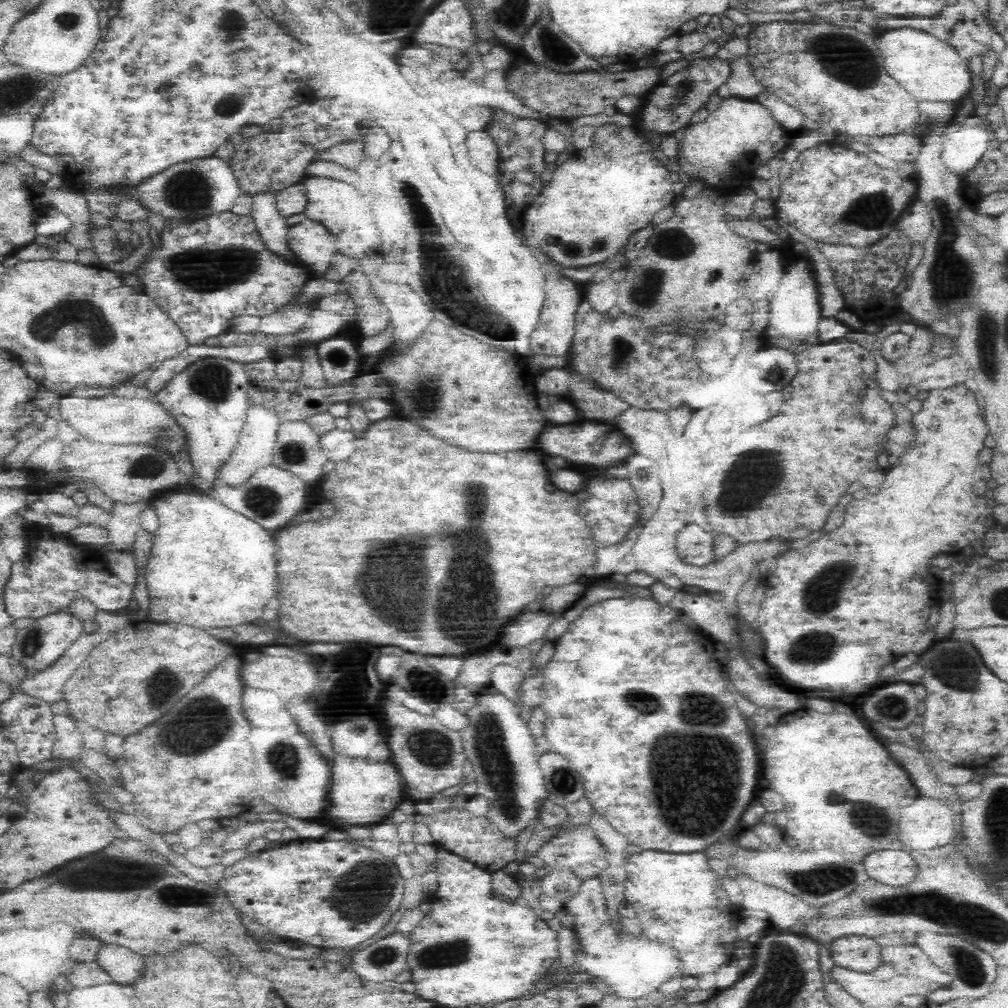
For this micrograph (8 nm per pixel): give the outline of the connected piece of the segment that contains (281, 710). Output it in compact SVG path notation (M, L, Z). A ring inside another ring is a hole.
M245 684L242 688L241 706L242 712L248 720L250 726L254 728L277 729L284 725L284 714L286 714L288 707L283 707L283 700L274 691L262 690L260 688L253 688Z

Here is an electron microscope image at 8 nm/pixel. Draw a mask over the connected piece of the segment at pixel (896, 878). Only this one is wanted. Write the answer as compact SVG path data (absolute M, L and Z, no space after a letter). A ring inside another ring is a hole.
M878 850L867 856L862 863L868 875L884 886L908 886L918 876L918 865L910 850Z

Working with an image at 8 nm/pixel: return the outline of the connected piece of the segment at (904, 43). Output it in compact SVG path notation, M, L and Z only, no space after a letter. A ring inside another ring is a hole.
M882 26L876 33L876 44L882 53L884 68L887 74L890 74L903 90L908 90L919 104L923 101L958 104L970 93L968 90L972 90L970 82L975 64L963 59L952 46L940 42L938 38L922 30L886 30L888 28Z

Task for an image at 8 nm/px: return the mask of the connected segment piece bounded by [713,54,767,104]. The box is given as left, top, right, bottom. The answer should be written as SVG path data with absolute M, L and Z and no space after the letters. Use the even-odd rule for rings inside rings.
M736 55L729 58L730 77L716 90L714 101L724 101L731 97L754 100L767 91L755 74L755 68L750 63L748 55Z

